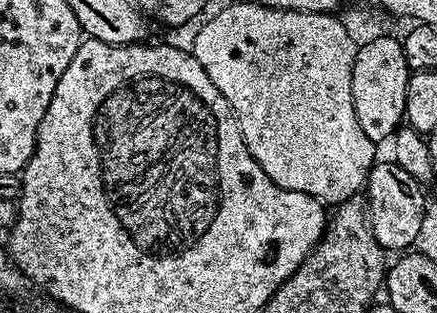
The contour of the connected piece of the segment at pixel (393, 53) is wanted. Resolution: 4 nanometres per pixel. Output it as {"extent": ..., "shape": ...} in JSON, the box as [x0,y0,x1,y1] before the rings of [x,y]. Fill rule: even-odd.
{"extent":[352,33,411,145],"shape":[[[389,33],[359,46],[356,61],[352,65],[352,105],[356,109],[356,121],[360,121],[360,129],[364,129],[364,134],[374,144],[382,145],[385,139],[387,142],[403,126],[411,74],[401,38]]]}

